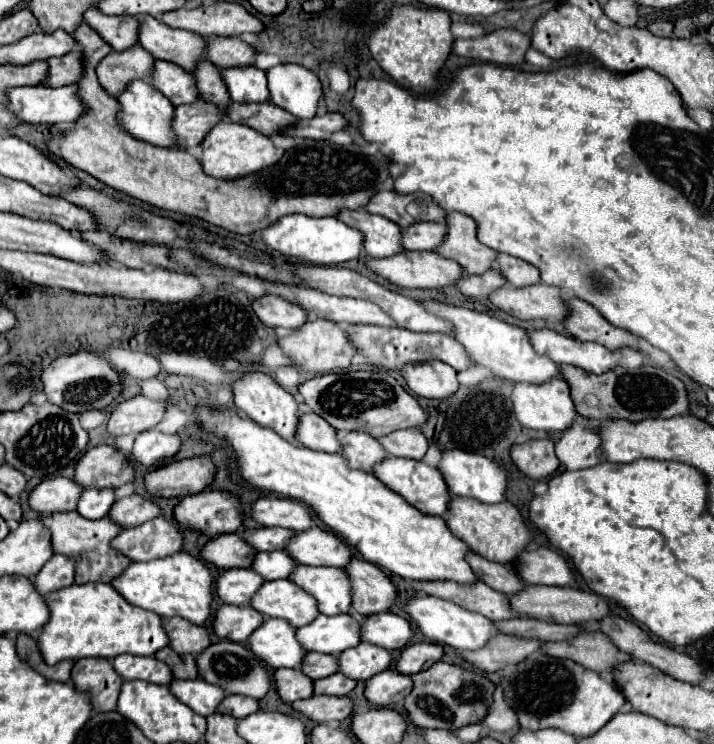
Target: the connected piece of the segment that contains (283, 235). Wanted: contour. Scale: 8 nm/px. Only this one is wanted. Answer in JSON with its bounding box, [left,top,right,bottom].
[260,214,362,266]

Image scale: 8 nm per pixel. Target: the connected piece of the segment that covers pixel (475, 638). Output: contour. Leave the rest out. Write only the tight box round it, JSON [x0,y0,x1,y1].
[406,594,498,652]

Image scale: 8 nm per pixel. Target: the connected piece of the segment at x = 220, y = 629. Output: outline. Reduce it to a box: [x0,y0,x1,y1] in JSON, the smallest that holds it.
[214,604,264,642]

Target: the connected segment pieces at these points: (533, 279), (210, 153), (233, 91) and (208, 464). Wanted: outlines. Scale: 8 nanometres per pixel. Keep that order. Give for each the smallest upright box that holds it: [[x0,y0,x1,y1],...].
[[494,254,540,286],[200,120,284,178],[220,66,268,102],[146,456,216,498]]

